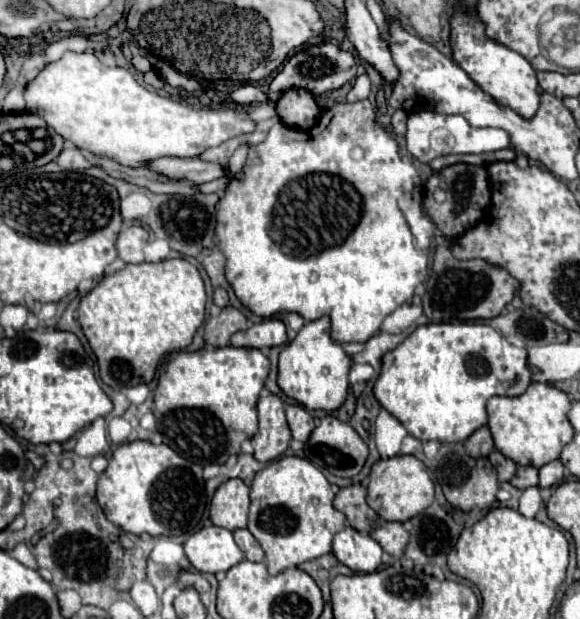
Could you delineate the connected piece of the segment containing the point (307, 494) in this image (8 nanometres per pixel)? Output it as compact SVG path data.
M280 457L278 461L272 461L268 467L258 471L250 487L250 499L252 503L248 513L248 531L256 537L256 541L264 549L266 567L268 567L268 573L272 575L330 553L332 537L346 525L344 513L332 507L334 493L330 489L328 479L310 461L300 457Z

